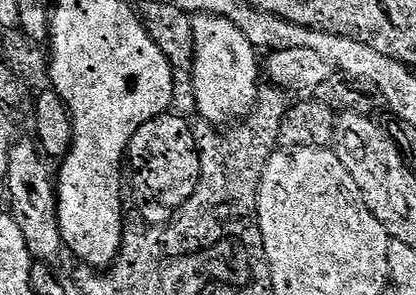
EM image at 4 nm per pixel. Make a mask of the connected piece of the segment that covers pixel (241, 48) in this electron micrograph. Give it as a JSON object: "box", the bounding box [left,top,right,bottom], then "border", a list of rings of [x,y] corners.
{"box":[189,16,261,126],"border":[[[191,16],[195,61],[189,73],[191,92],[195,95],[195,108],[203,115],[202,119],[212,126],[231,126],[244,119],[254,109],[261,87],[261,64],[255,61],[257,49],[239,33],[238,28],[217,16]]]}

